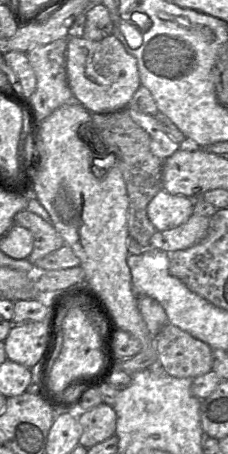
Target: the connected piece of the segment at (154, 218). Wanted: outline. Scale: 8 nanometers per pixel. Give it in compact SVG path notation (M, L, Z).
M161 189L149 202L147 216L157 231L176 228L193 215L194 201Z

